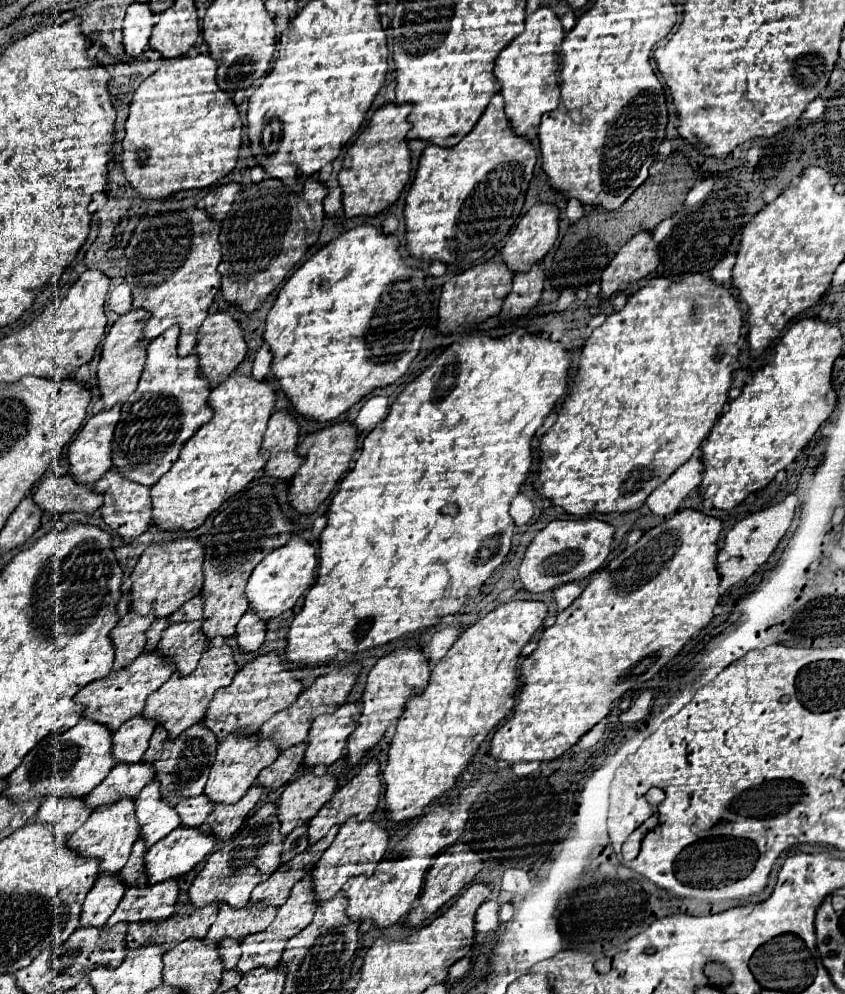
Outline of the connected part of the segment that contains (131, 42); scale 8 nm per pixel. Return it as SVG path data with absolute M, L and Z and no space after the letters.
M130 4L124 24L122 24L122 34L124 34L124 52L132 58L140 56L144 50L148 50L150 42L150 32L152 32L152 12L148 10L148 4Z

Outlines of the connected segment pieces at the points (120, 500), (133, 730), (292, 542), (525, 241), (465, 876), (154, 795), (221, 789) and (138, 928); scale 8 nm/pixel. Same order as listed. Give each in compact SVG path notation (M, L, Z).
M108 470L108 474L104 474L104 478L100 478L100 482L96 482L94 492L104 496L104 504L100 508L102 512L102 520L116 530L124 542L132 542L136 536L140 536L142 532L148 530L150 526L150 488L146 486L136 486L136 482L128 482L128 478L120 478L120 474L116 474L116 470Z
M136 716L132 722L120 726L120 730L112 738L112 756L116 762L134 764L140 762L144 752L148 750L148 740L154 732L156 722L144 722L144 718Z
M292 536L284 548L278 548L272 554L268 554L254 568L254 572L248 580L246 592L244 592L244 596L250 604L250 610L254 610L264 622L290 610L296 604L296 600L312 586L316 564L318 564L316 550L308 542L304 542L300 536Z
M534 204L508 234L502 260L512 272L526 272L548 254L558 238L558 208Z
M444 852L444 854L436 856L432 868L426 874L426 884L424 884L424 890L422 890L422 896L420 896L420 904L416 908L412 908L410 914L406 916L406 926L408 928L416 928L424 920L428 920L448 900L452 900L462 888L466 888L476 878L476 874L480 872L480 868L482 868L482 862L476 860L474 852L460 852L460 854L448 854L448 852Z
M156 780L144 786L136 798L136 820L140 824L140 838L144 840L146 850L180 826L176 810L162 800L160 784Z
M228 734L220 744L216 752L216 762L210 770L204 794L214 804L236 804L250 786L256 784L256 778L262 768L270 766L278 758L278 750L274 742L258 740L258 736L242 736L242 734Z
M208 904L200 910L190 910L190 914L172 916L156 926L146 924L128 924L126 934L126 948L140 948L144 944L158 944L158 946L174 946L188 938L202 940L208 928L214 924L218 914L216 904Z

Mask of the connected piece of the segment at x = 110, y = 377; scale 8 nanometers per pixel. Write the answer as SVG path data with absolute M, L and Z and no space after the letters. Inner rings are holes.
M130 310L128 314L120 316L118 322L108 330L102 342L102 356L98 362L98 390L100 398L104 400L104 410L110 410L114 404L124 404L128 396L136 390L144 362L146 362L146 342L140 340L144 324L148 320L148 310Z

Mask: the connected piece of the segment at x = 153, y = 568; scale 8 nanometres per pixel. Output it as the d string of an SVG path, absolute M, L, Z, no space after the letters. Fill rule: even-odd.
M178 540L160 546L150 544L130 576L130 610L136 614L152 614L154 608L156 618L168 618L170 614L174 614L182 604L200 594L204 580L202 558L204 548L198 544L198 540Z

